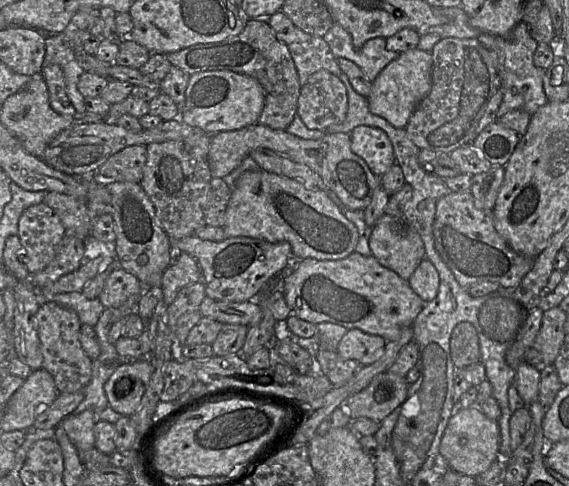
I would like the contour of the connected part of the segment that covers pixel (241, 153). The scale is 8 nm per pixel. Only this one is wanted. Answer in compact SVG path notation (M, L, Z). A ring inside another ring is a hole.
M259 123L252 124L248 127L233 130L223 131L211 135L211 142L208 150L208 163L210 173L213 178L224 178L236 169L241 162L249 156L255 149L268 149L280 156L290 159L293 162L306 165L316 172L323 180L325 188L322 190L328 191L329 194L335 194L342 203L352 210L364 210L372 202L377 191L381 187L381 178L378 177L366 164L366 162L353 153L351 149L351 136L347 133L326 134L319 139L301 139L286 130L275 130Z

